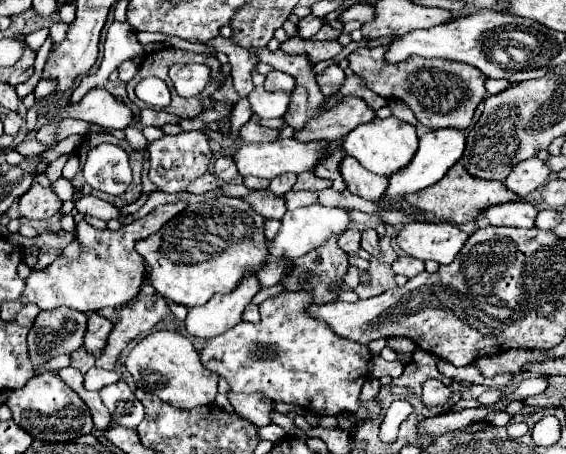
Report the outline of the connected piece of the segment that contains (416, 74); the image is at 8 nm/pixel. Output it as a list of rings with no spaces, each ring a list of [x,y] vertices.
[[[387,46],[357,48],[347,56],[349,68],[359,74],[359,78],[363,78],[367,88],[383,98],[403,100],[415,112],[417,120],[431,130],[465,130],[471,124],[477,104],[487,96],[485,76],[477,68],[451,60],[427,60],[421,56],[411,56],[407,62],[389,64],[383,60],[385,50]]]

